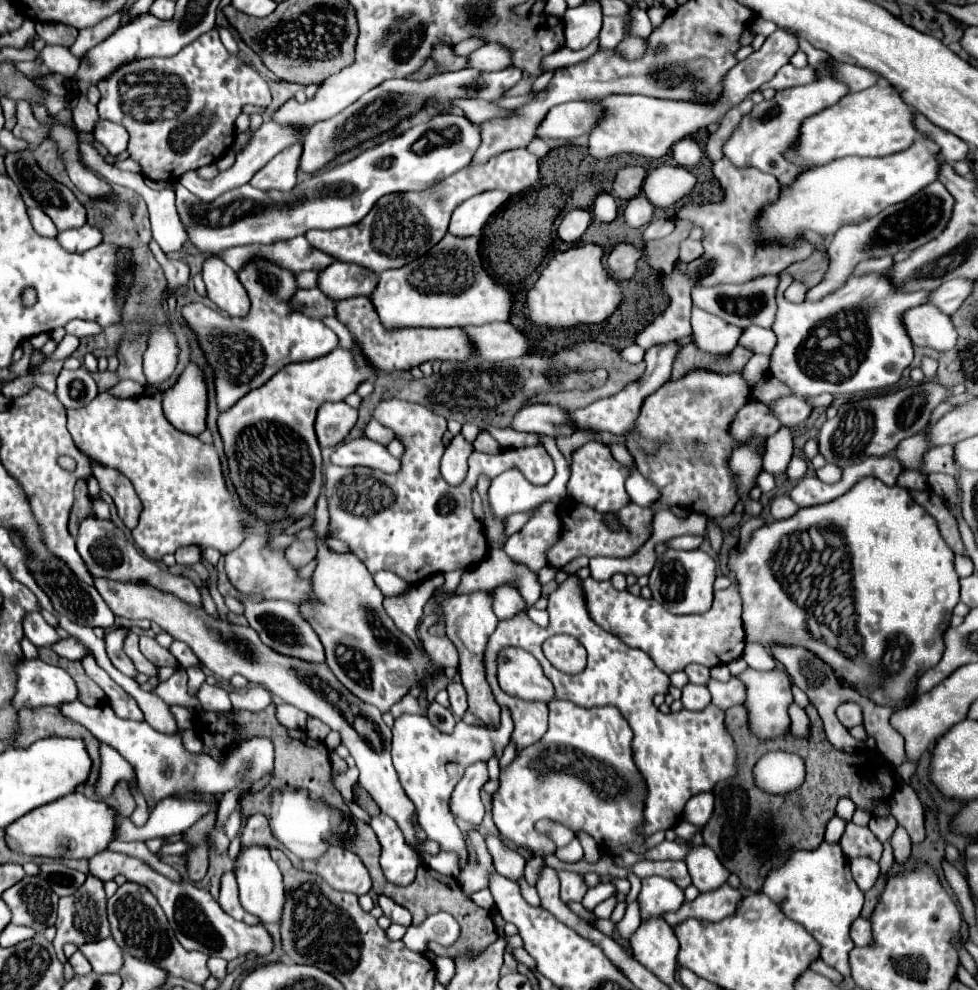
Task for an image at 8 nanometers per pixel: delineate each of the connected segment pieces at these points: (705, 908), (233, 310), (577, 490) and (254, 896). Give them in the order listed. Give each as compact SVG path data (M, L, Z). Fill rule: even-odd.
M722 884L718 890L700 894L696 900L684 902L678 910L666 912L662 918L670 926L674 926L676 922L682 922L686 918L700 918L700 920L718 922L718 920L734 914L740 900L742 900L740 890L732 888L730 884Z
M210 256L202 266L206 296L232 318L244 318L250 310L250 300L236 272L220 258Z
M586 442L582 448L572 452L571 477L567 484L568 497L581 504L588 504L590 508L604 514L618 512L622 506L630 502L624 490L624 480L628 478L630 470L616 462L610 454L610 448L600 442Z
M248 846L244 848L234 860L234 874L240 892L240 904L250 914L256 914L260 922L278 922L284 908L284 892L282 892L282 874L278 864L270 858L268 848L262 846Z

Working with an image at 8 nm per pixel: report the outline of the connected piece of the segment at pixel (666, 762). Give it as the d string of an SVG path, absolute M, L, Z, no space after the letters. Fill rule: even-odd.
M574 574L568 576L552 594L548 602L548 614L550 614L550 626L540 628L532 620L528 620L524 614L498 622L496 632L492 634L488 648L486 648L486 678L492 686L492 692L496 696L496 702L500 706L508 706L514 720L514 732L512 740L516 742L518 750L538 742L544 732L548 730L548 704L546 702L526 702L522 698L508 696L496 682L494 674L494 662L498 650L506 646L524 648L540 662L544 668L544 674L554 684L554 698L558 700L570 700L584 708L594 706L616 706L626 716L630 728L634 730L634 762L638 764L646 786L648 786L648 798L646 798L646 820L642 826L642 832L646 836L668 830L676 826L676 822L682 818L682 810L686 802L700 794L710 792L720 780L734 778L738 774L736 764L736 742L726 730L724 724L724 710L718 710L718 706L708 704L700 712L690 712L683 708L680 712L662 714L654 704L652 698L656 694L666 694L670 686L670 678L652 662L652 658L638 650L626 646L620 638L614 634L608 634L604 628L598 628L596 622L590 618L590 612L584 602L584 590L582 580ZM556 634L568 634L574 636L588 652L586 668L578 674L566 674L556 670L546 656L542 654L542 644L546 638Z

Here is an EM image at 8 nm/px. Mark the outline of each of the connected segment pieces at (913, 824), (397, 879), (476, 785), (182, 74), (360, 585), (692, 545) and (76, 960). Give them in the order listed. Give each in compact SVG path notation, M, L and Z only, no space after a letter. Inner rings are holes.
M902 786L894 792L890 800L890 814L898 824L910 834L912 844L920 844L926 838L924 830L924 810L912 786Z
M380 812L378 816L372 816L370 826L382 844L380 868L384 872L384 878L396 886L412 884L420 866L420 858L406 846L398 824Z
M476 762L466 770L462 782L458 782L450 798L450 812L454 814L454 818L462 818L470 824L482 822L484 804L480 802L480 790L486 780L488 780L486 762Z
M216 28L196 38L176 56L128 62L126 66L122 66L122 70L116 70L114 76L98 82L98 90L102 94L98 102L100 118L116 122L128 130L130 158L142 166L146 178L156 182L178 182L178 178L188 170L196 170L222 158L234 144L234 120L238 118L242 108L246 104L272 102L268 82L240 56L230 54L222 46Z
M324 492L318 498L318 508L314 510L316 524L312 530L318 532L318 566L312 576L312 586L320 604L300 604L302 614L318 632L324 650L326 664L334 676L362 702L374 704L380 712L388 712L392 704L400 702L412 688L432 682L442 668L432 662L428 652L402 634L392 618L382 608L382 592L374 584L368 568L354 554L334 554L330 552L322 538L328 530L328 500ZM380 638L390 638L394 650L388 648Z
M684 534L684 536L672 538L672 540L670 540L670 548L676 548L676 550L698 550L702 542L704 542L704 536Z
M76 950L70 958L68 958L68 962L72 964L72 968L74 968L74 972L76 974L88 974L88 972L92 972L92 966L90 966L90 962Z

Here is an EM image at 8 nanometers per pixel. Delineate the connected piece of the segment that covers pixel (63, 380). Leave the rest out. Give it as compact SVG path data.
M84 366L78 370L62 370L56 396L66 408L82 408L98 396L98 386Z

